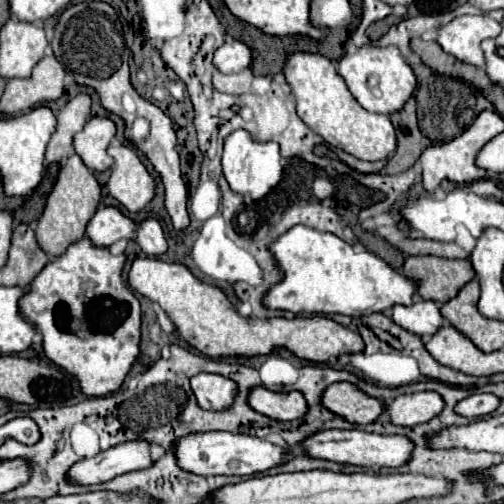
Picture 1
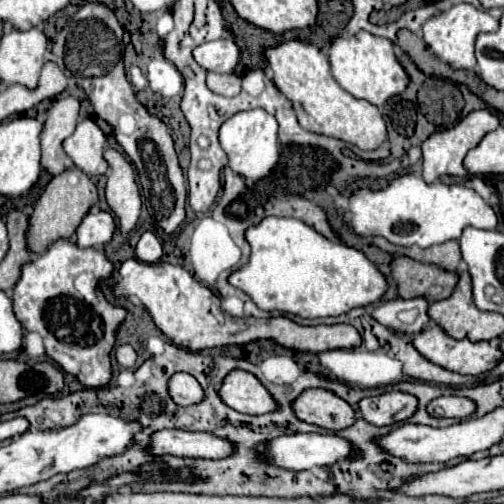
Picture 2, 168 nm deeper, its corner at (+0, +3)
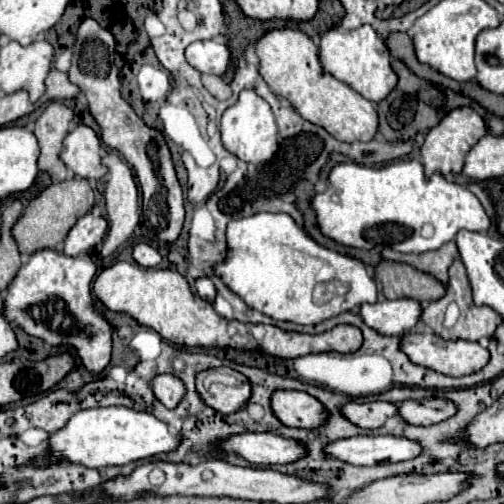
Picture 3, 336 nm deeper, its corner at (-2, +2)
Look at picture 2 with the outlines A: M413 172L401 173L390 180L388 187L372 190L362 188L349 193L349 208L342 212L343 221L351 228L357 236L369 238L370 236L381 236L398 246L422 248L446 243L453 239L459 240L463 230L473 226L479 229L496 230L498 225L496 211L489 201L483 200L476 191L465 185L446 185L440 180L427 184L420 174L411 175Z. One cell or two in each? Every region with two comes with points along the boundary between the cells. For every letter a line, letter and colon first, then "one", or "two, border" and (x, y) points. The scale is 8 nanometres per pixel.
A: one

